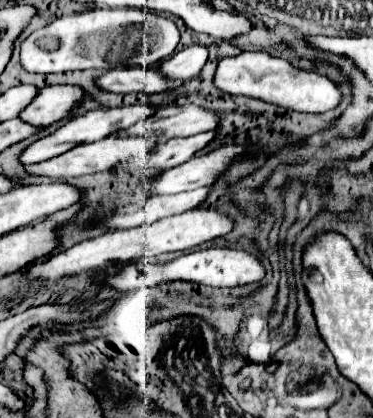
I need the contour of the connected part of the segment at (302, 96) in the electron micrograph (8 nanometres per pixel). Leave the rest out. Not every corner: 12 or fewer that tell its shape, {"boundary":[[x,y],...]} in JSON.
{"boundary":[[263,51],[219,61],[215,85],[315,115],[343,99],[333,79]]}

